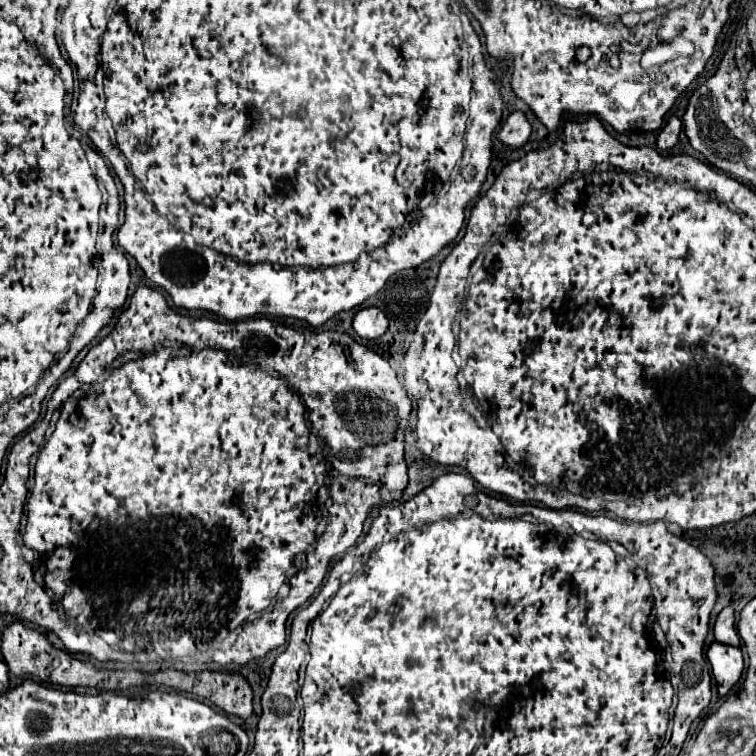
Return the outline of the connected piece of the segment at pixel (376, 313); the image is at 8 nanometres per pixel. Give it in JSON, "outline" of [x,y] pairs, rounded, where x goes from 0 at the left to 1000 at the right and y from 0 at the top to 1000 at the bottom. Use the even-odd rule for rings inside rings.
{"outline":[[[484,407],[468,418],[466,431],[476,447],[495,450],[513,437],[513,421],[503,407]]]}

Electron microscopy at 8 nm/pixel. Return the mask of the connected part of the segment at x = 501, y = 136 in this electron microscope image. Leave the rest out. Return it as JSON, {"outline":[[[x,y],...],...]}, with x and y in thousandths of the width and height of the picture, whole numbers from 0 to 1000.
{"outline":[[[677,148],[667,167],[659,172],[659,185],[675,196],[690,196],[704,175],[701,161],[690,148]]]}

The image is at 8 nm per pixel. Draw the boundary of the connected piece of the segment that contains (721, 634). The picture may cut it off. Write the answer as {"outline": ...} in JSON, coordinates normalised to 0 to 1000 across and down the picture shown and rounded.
{"outline":[[[963,802],[958,804],[944,825],[944,844],[952,852],[966,852],[966,854],[979,854],[979,841],[974,836],[974,817],[971,807]]]}

